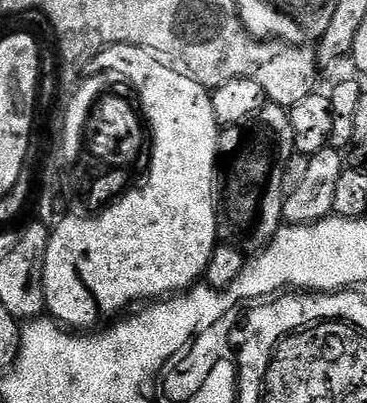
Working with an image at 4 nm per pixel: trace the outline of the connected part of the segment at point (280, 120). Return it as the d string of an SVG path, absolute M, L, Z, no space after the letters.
M268 104L249 122L228 126L219 135L221 159L221 226L231 233L230 245L255 256L266 250L275 233L284 225L282 185L286 165L295 149L291 115L284 107Z

